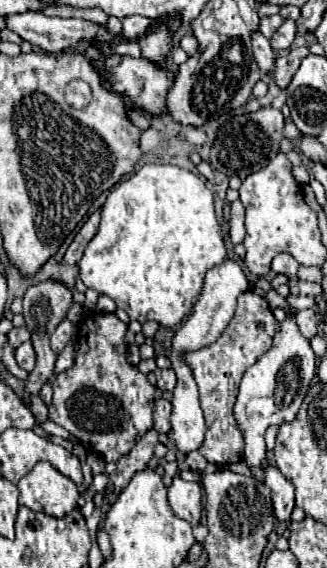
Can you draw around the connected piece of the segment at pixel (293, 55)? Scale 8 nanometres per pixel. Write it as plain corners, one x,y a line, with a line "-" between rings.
299,47
299,49
291,49
287,55
281,55
275,59
275,65
273,65
269,75
273,77
273,81
279,89
287,89
295,71
299,69
299,63
305,57
307,57
307,47

